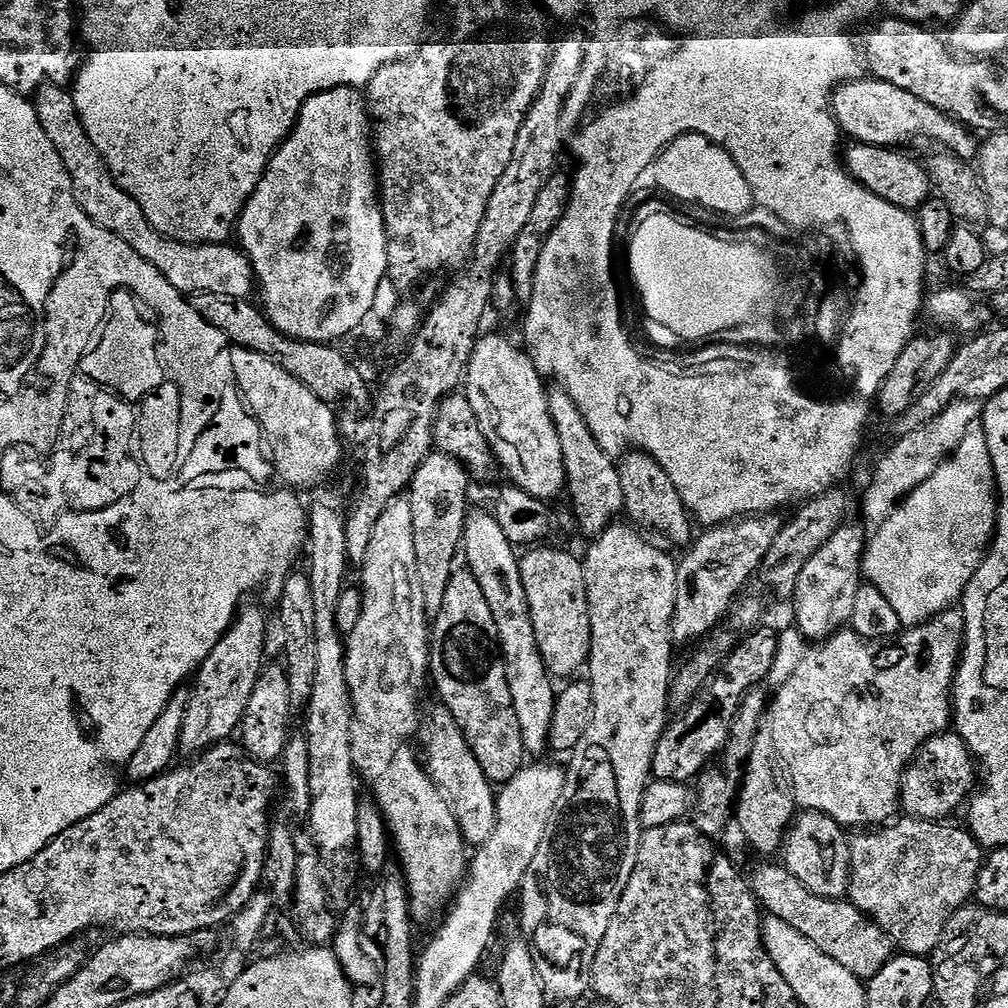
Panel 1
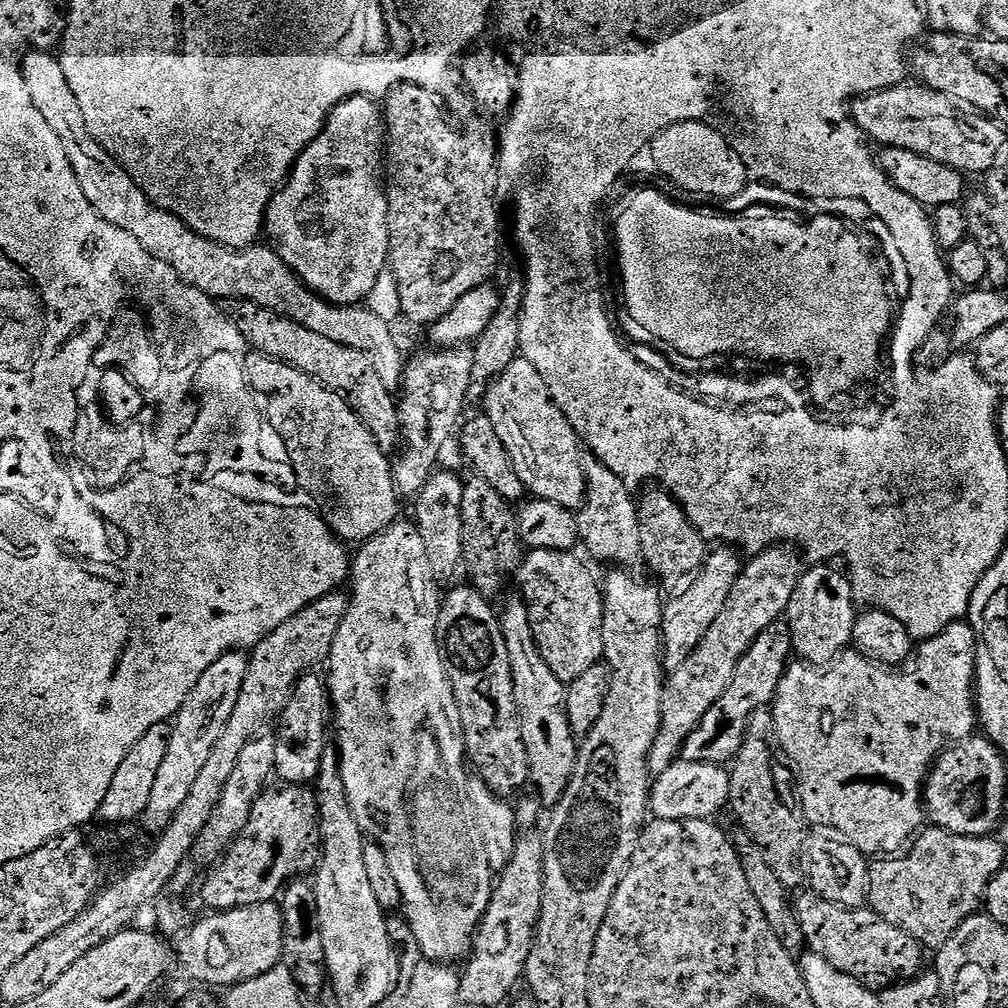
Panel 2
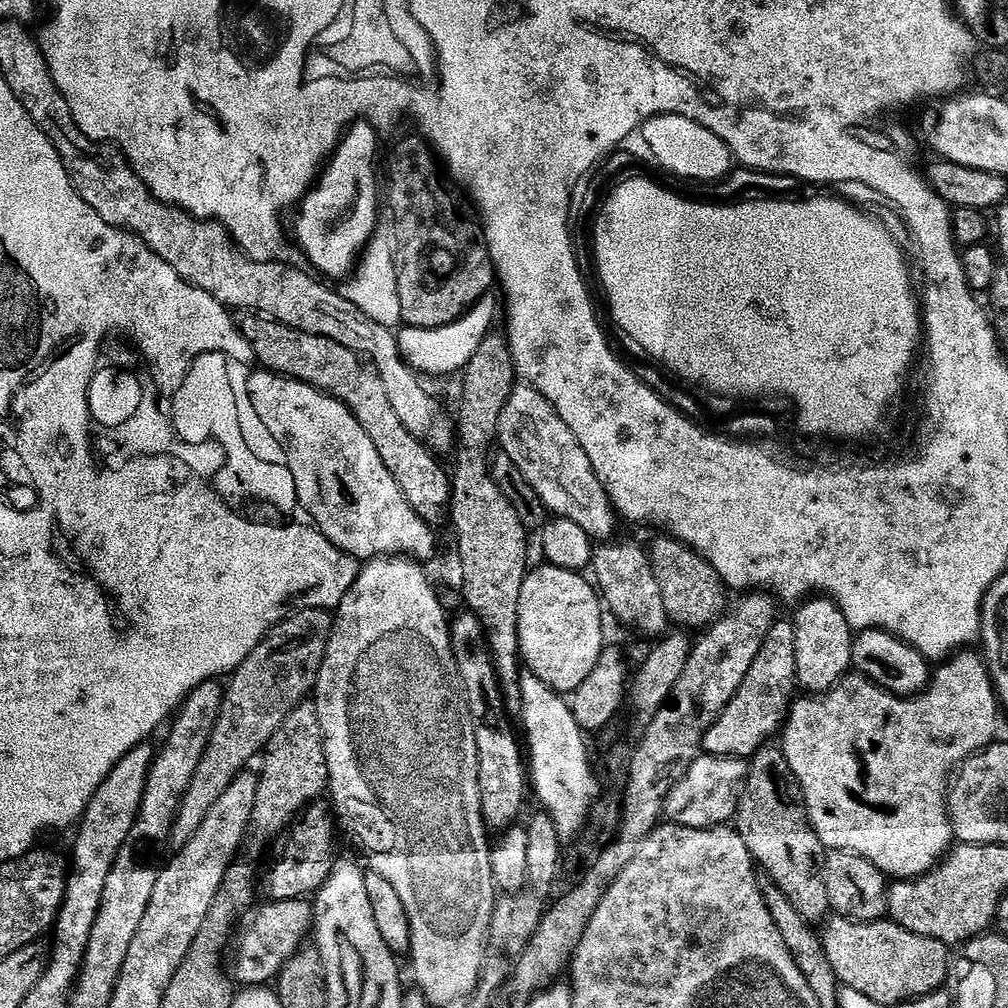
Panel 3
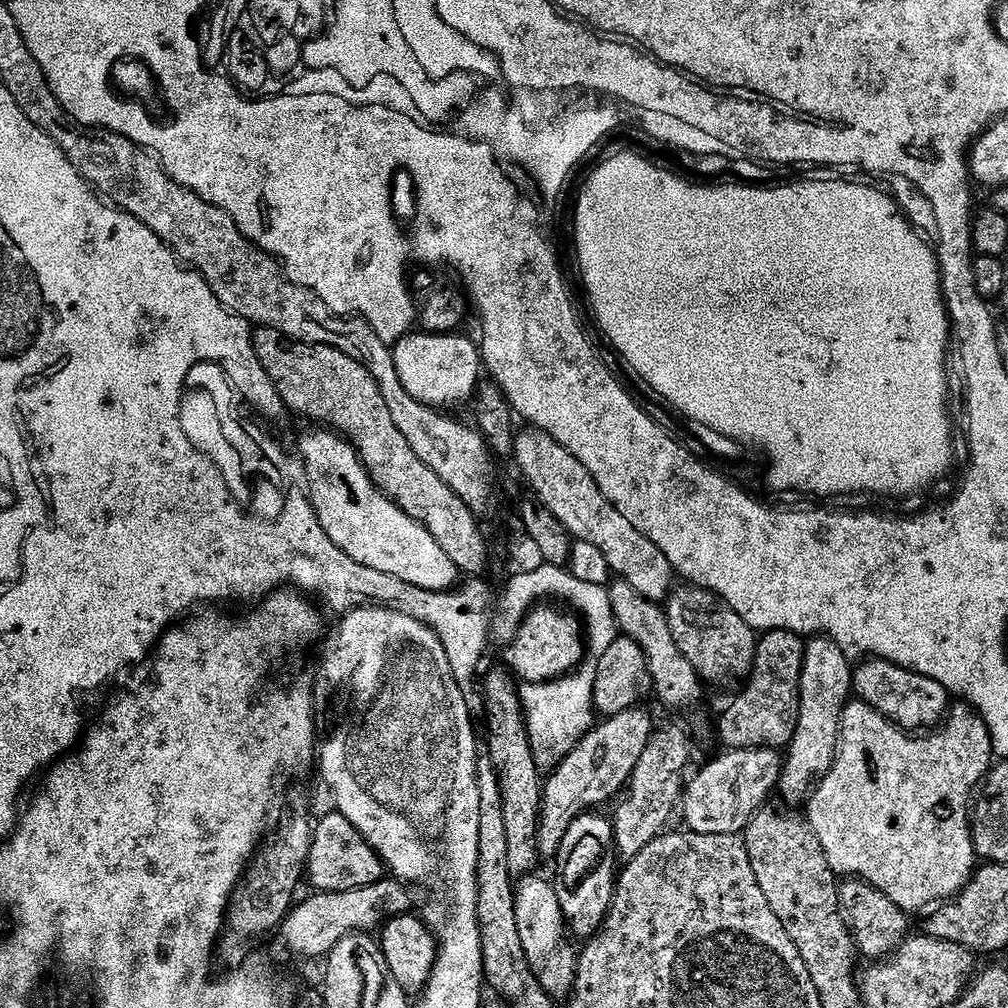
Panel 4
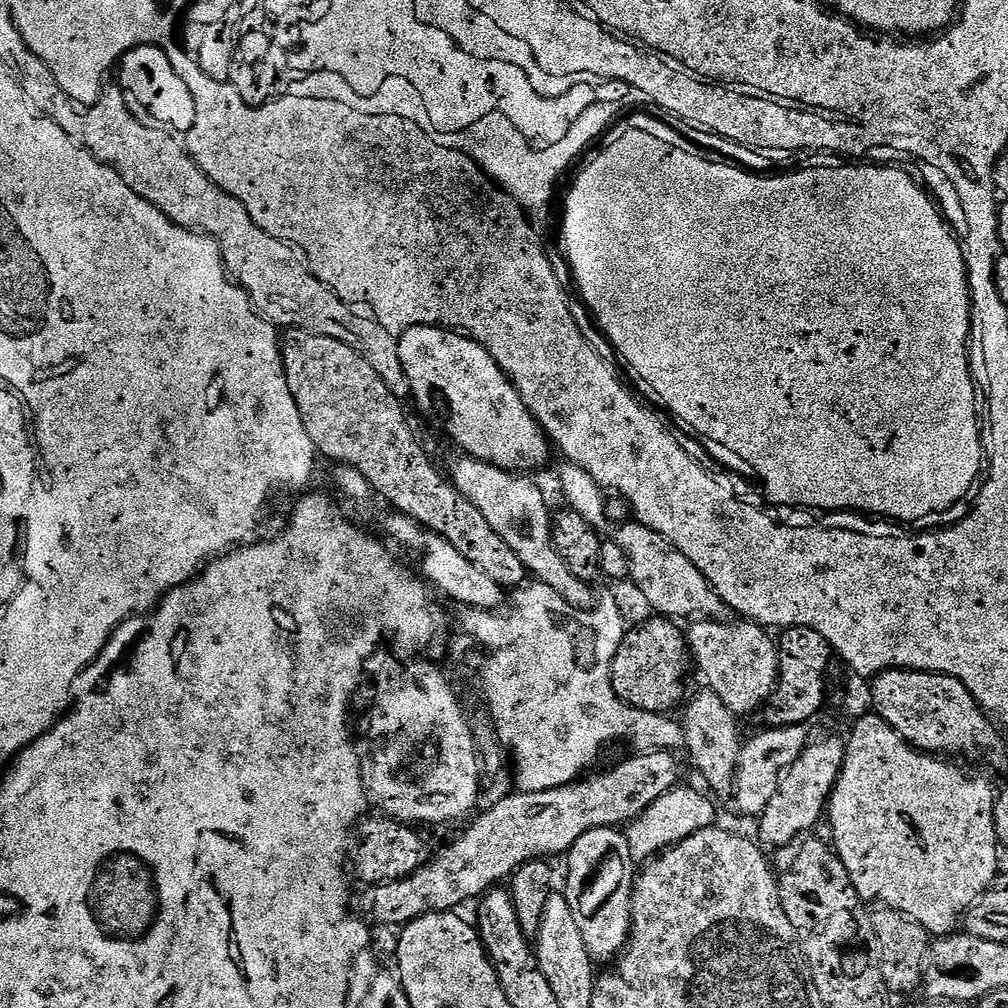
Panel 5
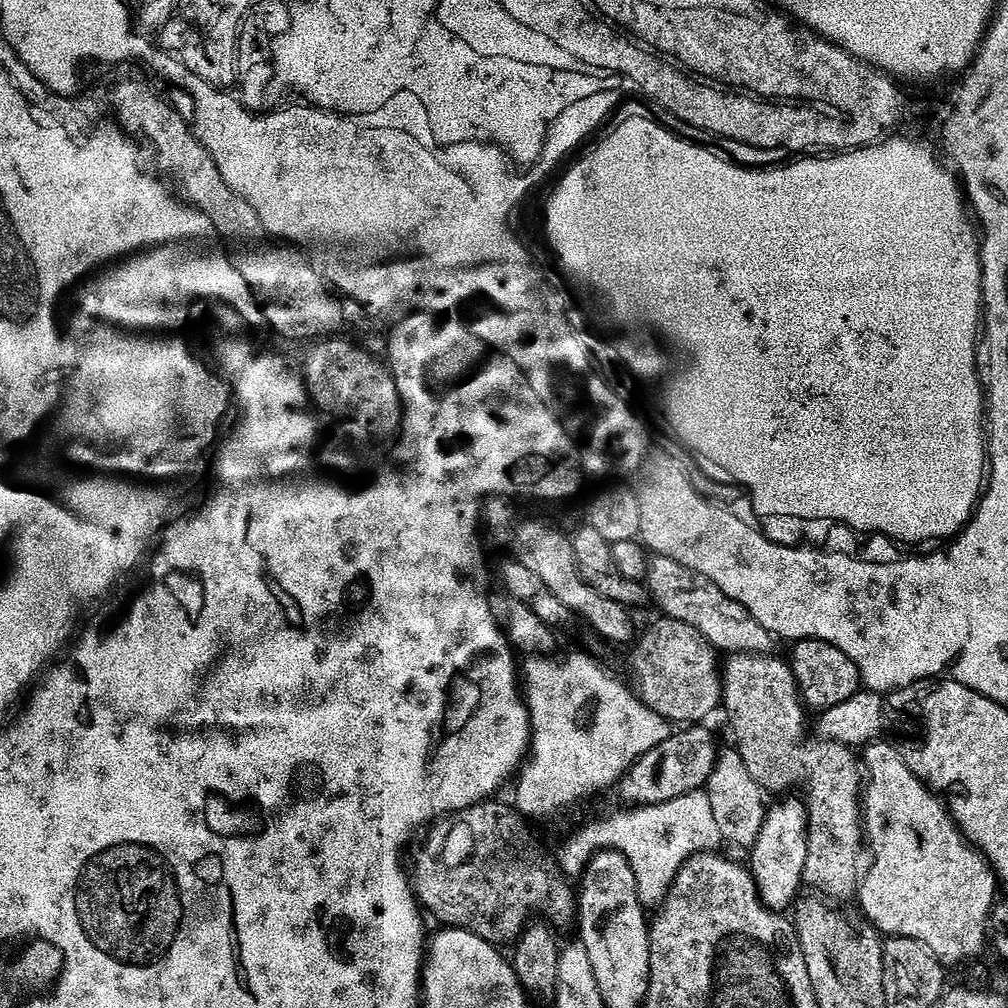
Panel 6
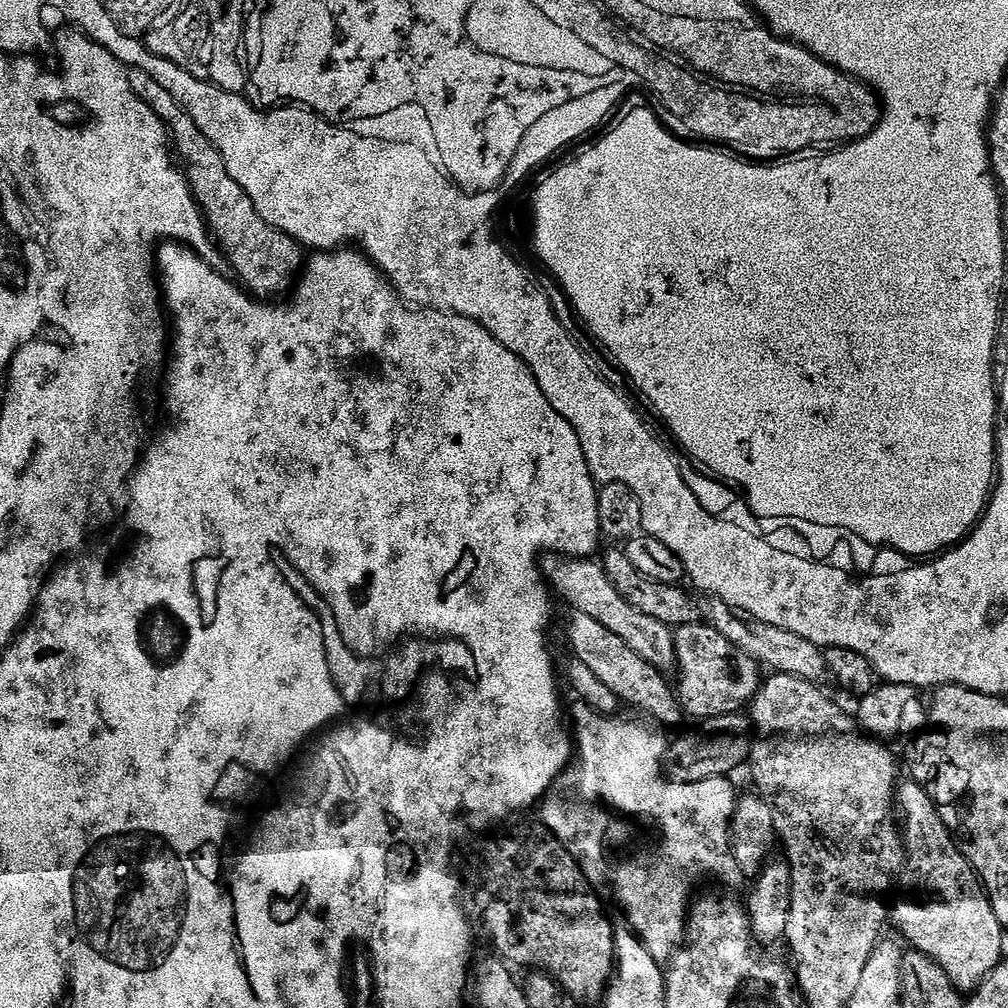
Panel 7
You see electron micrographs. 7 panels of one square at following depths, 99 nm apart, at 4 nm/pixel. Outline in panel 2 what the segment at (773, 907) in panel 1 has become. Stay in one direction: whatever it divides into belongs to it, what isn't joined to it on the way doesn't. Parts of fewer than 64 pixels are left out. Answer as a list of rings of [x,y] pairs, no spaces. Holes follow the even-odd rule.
[[[807,895],[802,897],[800,901],[797,899],[794,904],[805,945],[815,955],[827,960],[839,972],[846,973],[853,980],[860,981],[865,988],[871,990],[887,990],[901,982],[915,980],[917,976],[921,975],[922,969],[925,967],[923,964],[926,952],[919,942],[910,938],[910,934],[906,934],[906,930],[898,930],[898,926],[890,926],[890,922],[881,920],[871,910],[845,910],[837,904],[826,902],[821,896]]]

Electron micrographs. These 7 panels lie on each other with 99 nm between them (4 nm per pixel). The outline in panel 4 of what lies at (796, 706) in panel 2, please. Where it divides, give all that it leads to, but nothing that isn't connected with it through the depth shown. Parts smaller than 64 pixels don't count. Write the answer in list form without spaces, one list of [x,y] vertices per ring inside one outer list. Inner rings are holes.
[[[863,698],[853,699],[844,707],[844,725],[840,727],[840,746],[836,753],[836,760],[832,763],[830,771],[817,783],[810,796],[810,801],[812,800],[810,816],[813,821],[818,822],[820,835],[824,837],[824,849],[828,851],[833,865],[841,873],[857,872],[860,876],[876,878],[877,882],[875,881],[875,883],[891,896],[899,908],[903,908],[909,914],[915,913],[915,908],[924,908],[927,904],[934,903],[935,900],[947,902],[953,896],[957,896],[967,886],[969,880],[972,879],[972,873],[978,867],[976,842],[972,837],[973,817],[970,815],[970,809],[974,804],[972,788],[979,789],[984,777],[992,771],[994,745],[991,730],[976,708],[964,702],[960,703],[962,704],[958,705],[957,708],[955,705],[951,709],[947,719],[935,730],[929,731],[927,734],[913,734],[901,727],[899,723],[890,720],[876,705]]]

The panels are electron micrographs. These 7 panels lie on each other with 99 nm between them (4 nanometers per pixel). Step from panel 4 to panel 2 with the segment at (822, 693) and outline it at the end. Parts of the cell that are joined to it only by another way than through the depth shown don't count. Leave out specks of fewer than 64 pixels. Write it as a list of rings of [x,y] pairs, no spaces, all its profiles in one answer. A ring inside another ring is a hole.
[[[832,566],[809,567],[790,598],[786,623],[792,635],[792,647],[795,655],[809,666],[831,665],[852,644],[858,604],[849,577],[840,572],[835,572]]]

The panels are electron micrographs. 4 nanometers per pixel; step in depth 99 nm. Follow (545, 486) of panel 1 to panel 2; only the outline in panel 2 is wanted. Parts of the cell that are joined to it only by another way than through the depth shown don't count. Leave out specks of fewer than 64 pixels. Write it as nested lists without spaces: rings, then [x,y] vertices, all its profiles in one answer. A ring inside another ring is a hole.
[[[516,358],[510,366],[507,366],[505,372],[489,385],[482,401],[482,408],[494,426],[494,434],[502,438],[502,446],[506,446],[510,462],[514,462],[518,478],[522,478],[525,489],[535,499],[554,502],[569,510],[579,510],[583,507],[587,482],[583,476],[582,448],[578,443],[576,431],[572,429],[572,423],[564,417],[559,406],[552,401],[544,377],[538,374],[538,370],[530,361]]]

